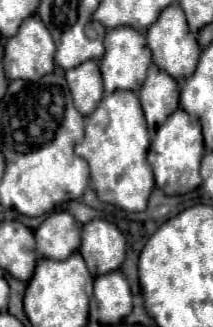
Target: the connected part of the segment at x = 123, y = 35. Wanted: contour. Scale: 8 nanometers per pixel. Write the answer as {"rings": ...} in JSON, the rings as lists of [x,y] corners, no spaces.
{"rings":[[[113,28],[105,36],[105,56],[101,60],[101,74],[103,74],[103,86],[105,94],[111,94],[115,90],[131,90],[139,92],[143,86],[143,80],[147,76],[147,68],[151,64],[151,50],[147,46],[147,40],[141,32],[135,28]]]}

